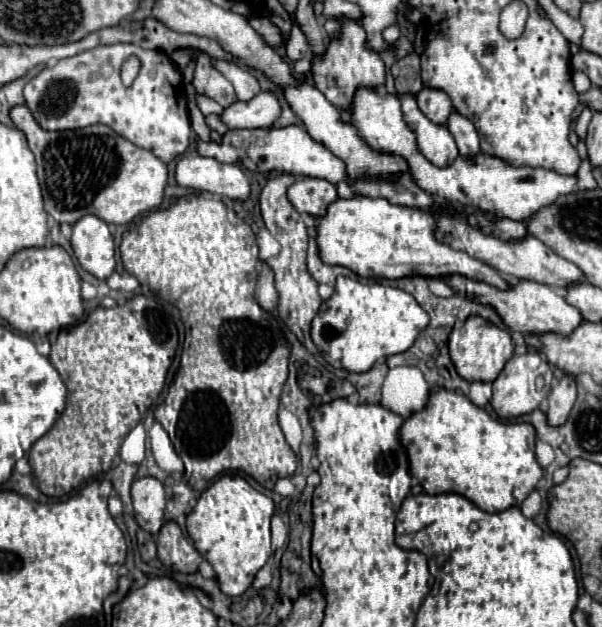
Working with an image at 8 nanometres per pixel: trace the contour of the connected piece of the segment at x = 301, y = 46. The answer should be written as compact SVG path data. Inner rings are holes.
M295 22L295 24L293 24L293 30L291 30L291 38L287 40L287 58L295 62L295 60L307 58L307 56L309 56L307 38L305 38L305 34L299 30L299 24Z

